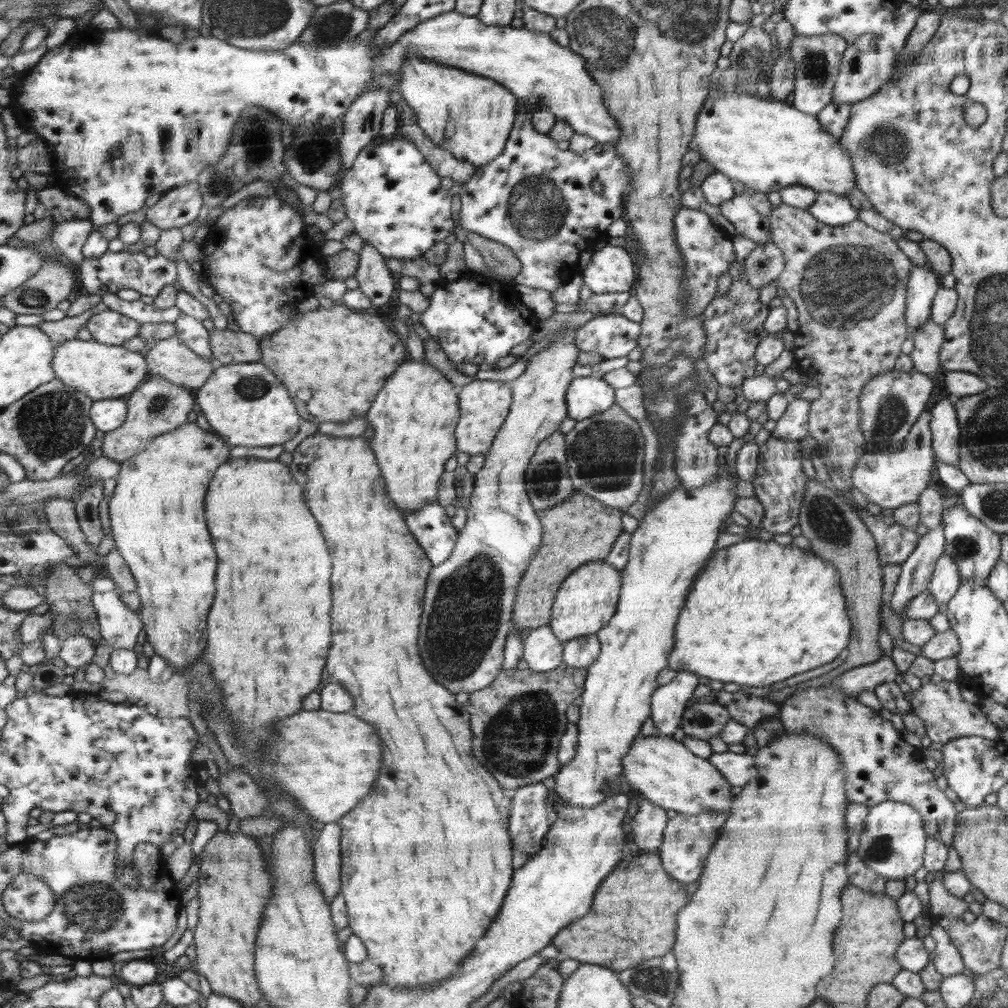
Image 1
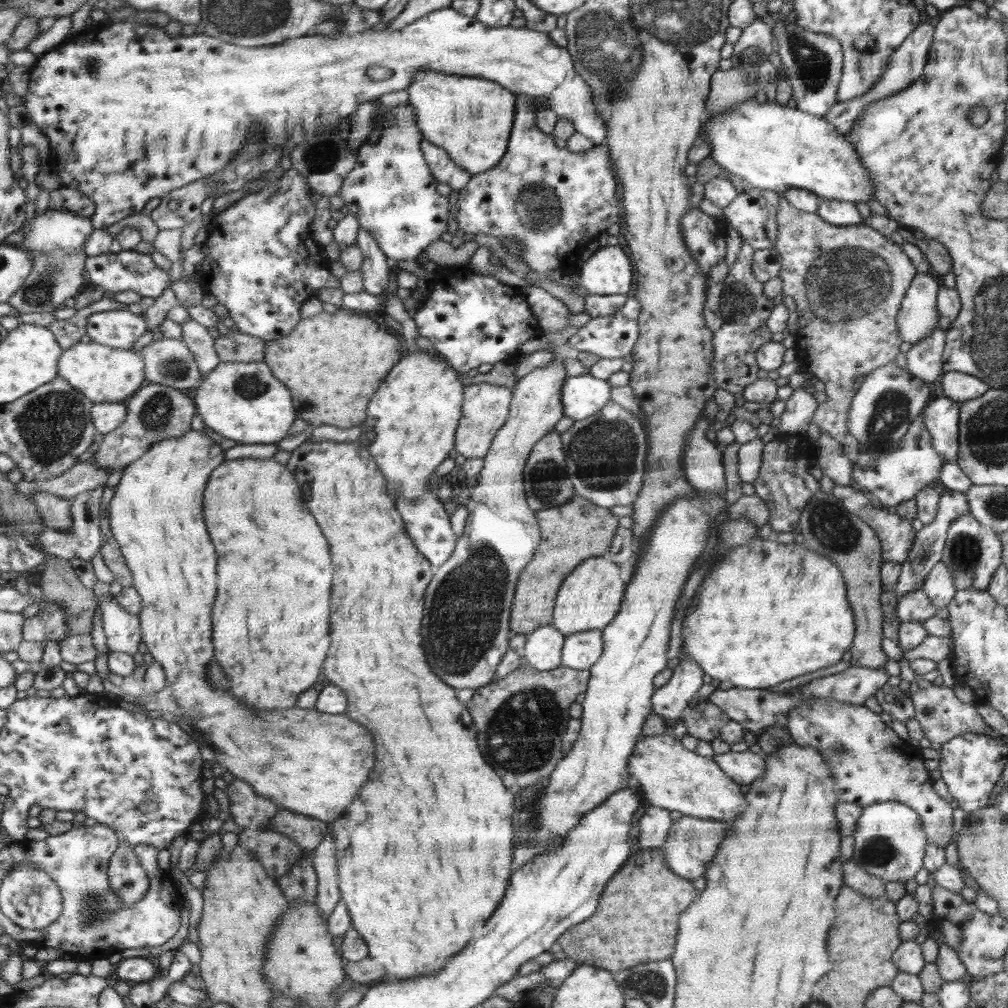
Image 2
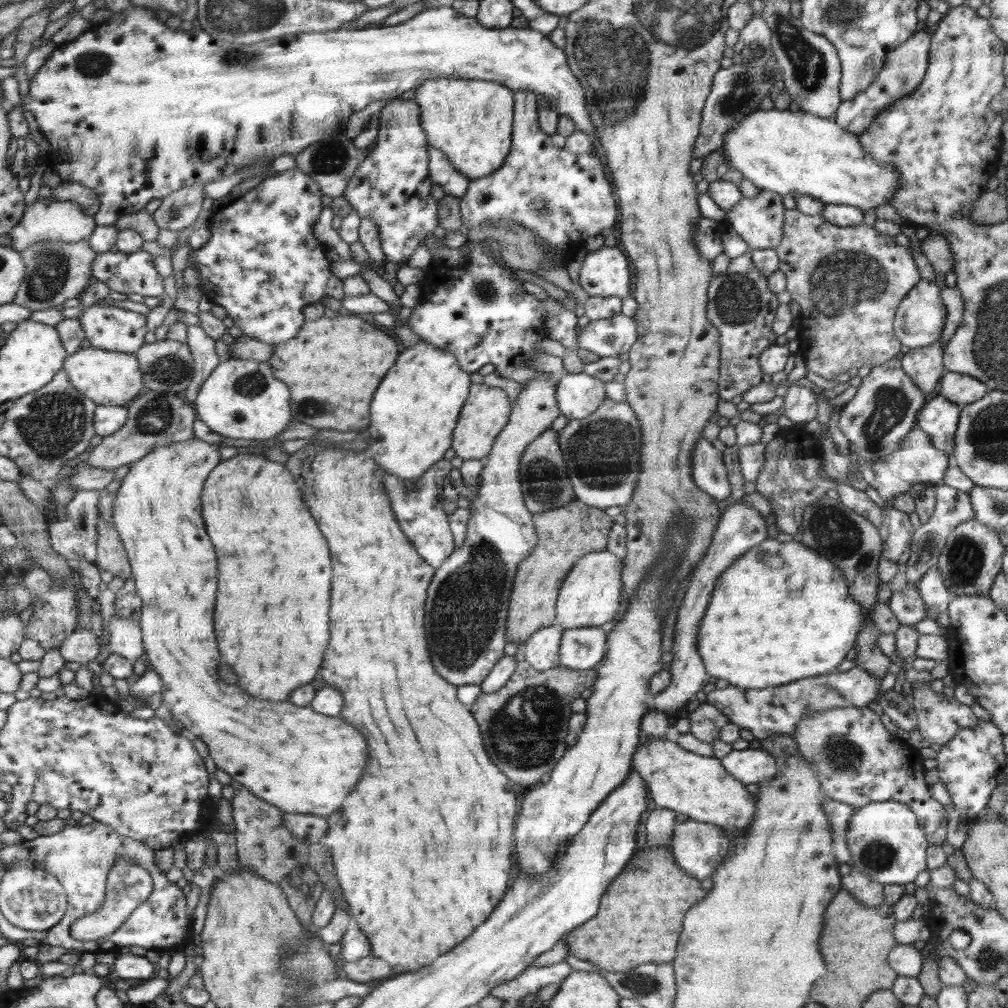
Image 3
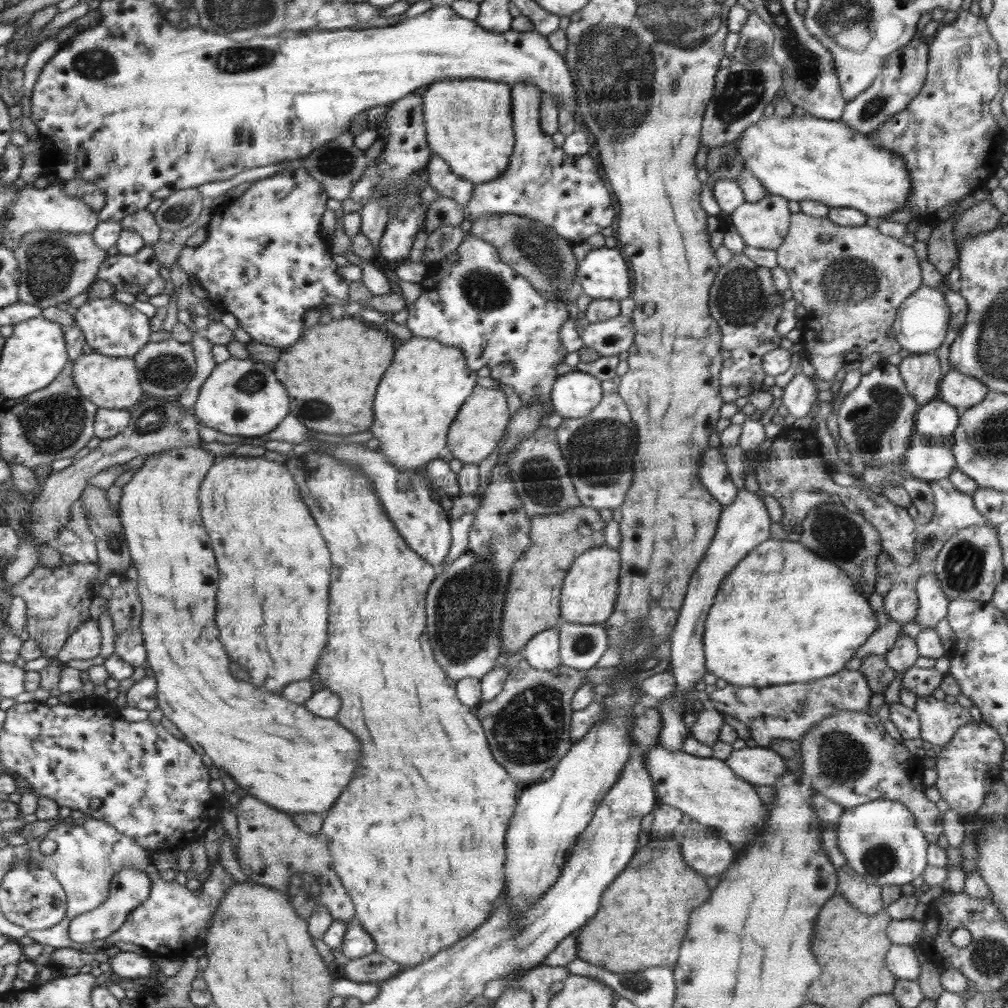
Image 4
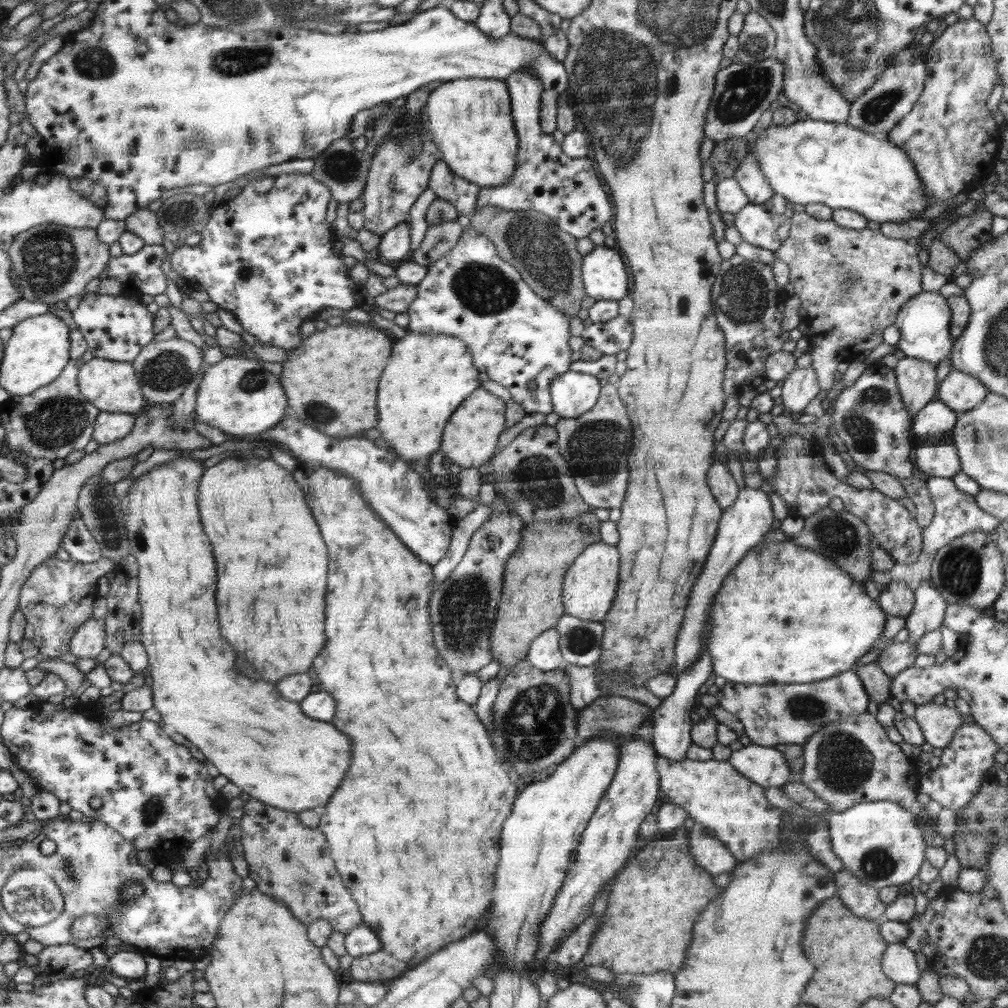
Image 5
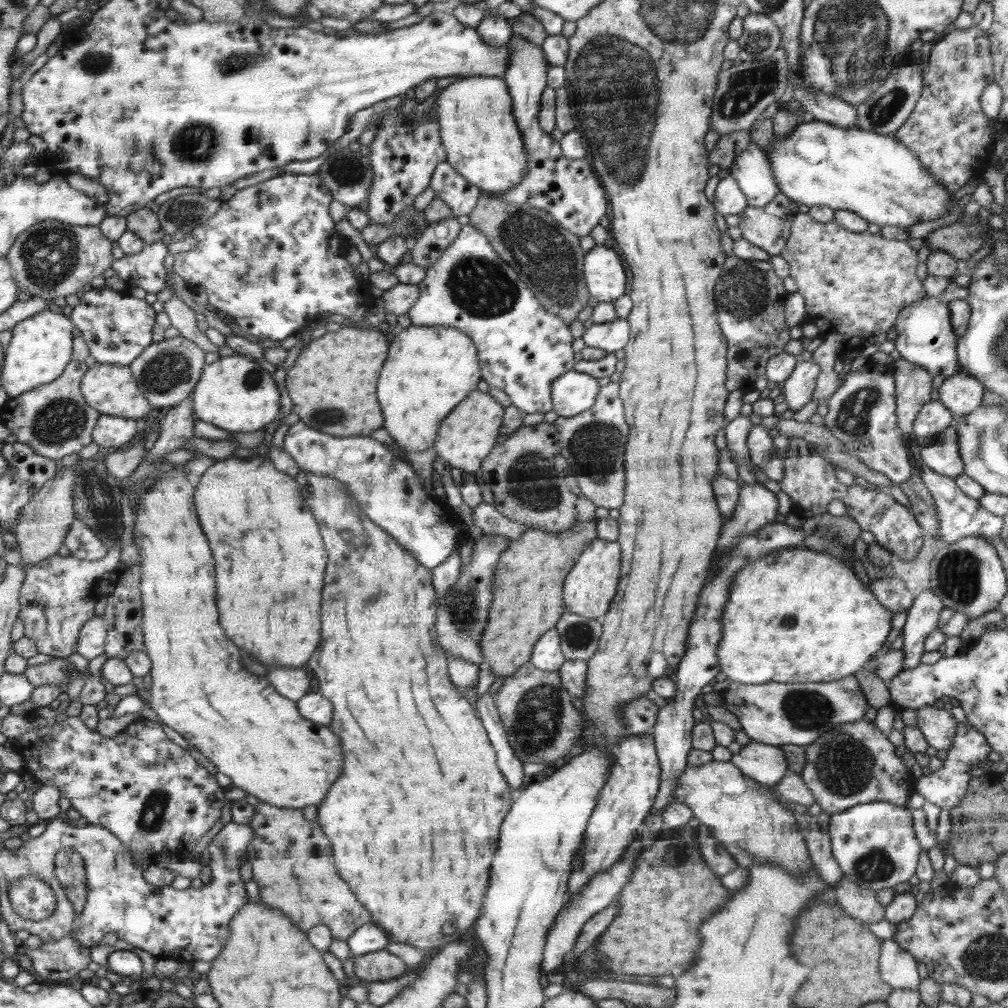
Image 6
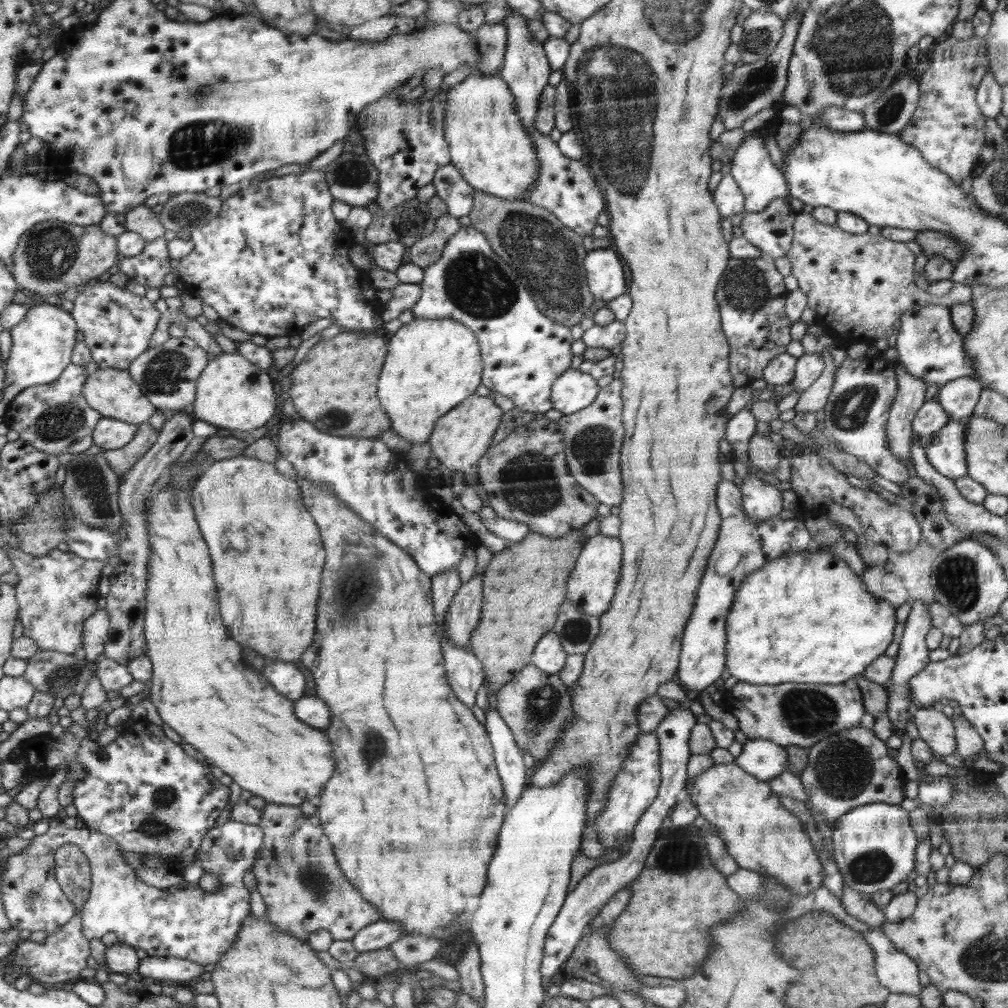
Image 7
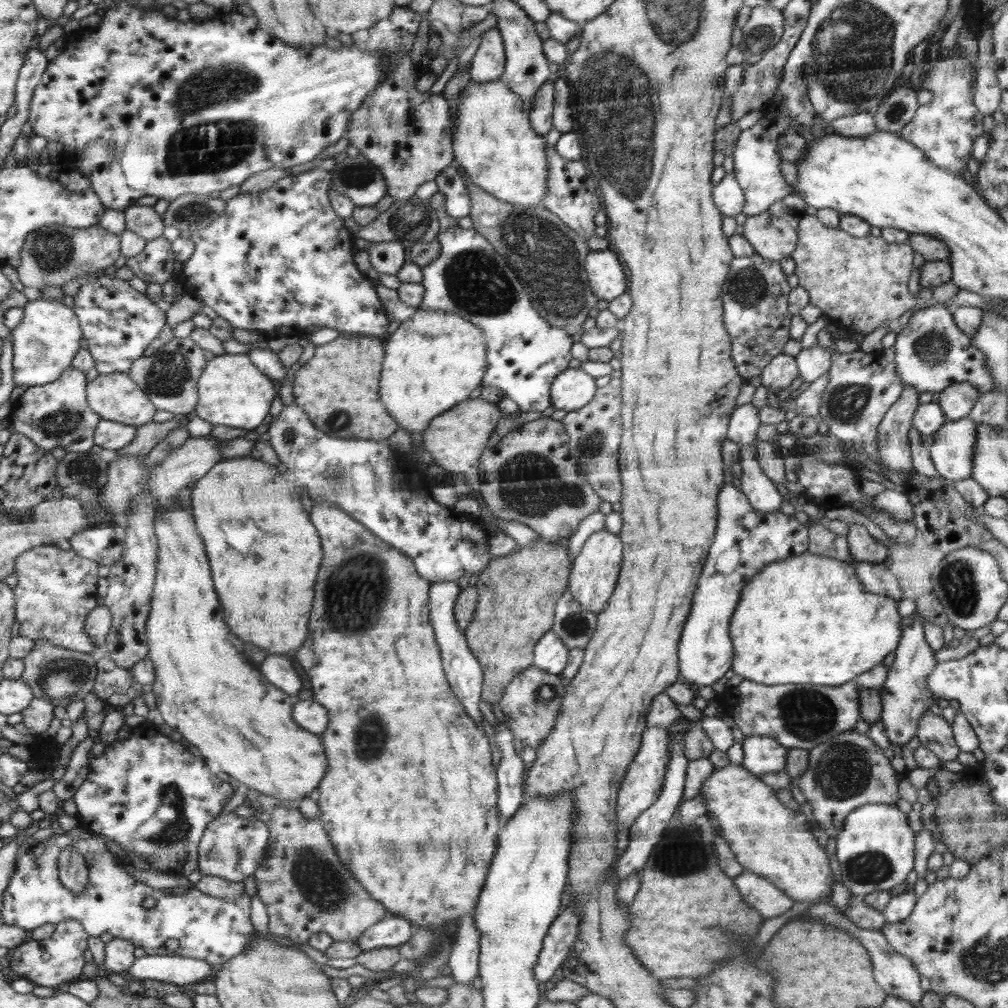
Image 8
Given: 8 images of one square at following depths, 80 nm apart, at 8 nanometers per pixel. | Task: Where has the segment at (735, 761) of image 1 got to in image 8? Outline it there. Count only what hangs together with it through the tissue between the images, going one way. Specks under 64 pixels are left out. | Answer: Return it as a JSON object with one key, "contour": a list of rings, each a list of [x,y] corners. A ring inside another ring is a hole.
{"contour":[[[746,737],[742,744],[744,758],[741,766],[756,775],[785,770],[788,749],[766,737]]]}

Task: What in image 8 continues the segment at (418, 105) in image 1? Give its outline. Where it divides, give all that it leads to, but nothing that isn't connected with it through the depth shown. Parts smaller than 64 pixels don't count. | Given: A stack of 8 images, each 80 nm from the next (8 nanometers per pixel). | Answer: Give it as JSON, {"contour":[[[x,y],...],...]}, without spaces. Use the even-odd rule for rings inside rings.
{"contour":[[[499,79],[492,82],[471,82],[465,86],[453,118],[453,150],[455,161],[466,171],[475,185],[483,188],[494,198],[518,206],[537,206],[547,193],[547,179],[550,177],[544,138],[530,130],[530,118],[523,109],[523,100]]]}

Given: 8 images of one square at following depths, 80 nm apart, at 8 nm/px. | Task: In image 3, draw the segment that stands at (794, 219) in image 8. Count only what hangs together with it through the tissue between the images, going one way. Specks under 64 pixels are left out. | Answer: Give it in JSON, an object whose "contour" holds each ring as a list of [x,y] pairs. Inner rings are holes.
{"contour":[[[761,189],[754,198],[741,198],[739,204],[722,217],[732,221],[733,232],[740,235],[749,249],[775,249],[781,244],[785,226],[782,197]]]}

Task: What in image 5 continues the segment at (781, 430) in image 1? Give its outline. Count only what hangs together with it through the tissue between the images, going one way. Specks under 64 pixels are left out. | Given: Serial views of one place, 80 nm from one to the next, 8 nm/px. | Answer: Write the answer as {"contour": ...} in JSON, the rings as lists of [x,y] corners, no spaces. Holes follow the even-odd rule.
{"contour":[[[797,367],[784,379],[782,402],[792,413],[800,412],[813,402],[819,392],[820,386],[817,383],[817,372],[814,368]]]}

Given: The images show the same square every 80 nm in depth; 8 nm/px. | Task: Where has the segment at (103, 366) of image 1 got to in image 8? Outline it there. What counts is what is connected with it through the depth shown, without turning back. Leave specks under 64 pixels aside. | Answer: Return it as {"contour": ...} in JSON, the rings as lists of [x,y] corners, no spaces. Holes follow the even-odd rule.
{"contour":[[[126,373],[100,374],[94,381],[88,383],[86,393],[88,394],[92,411],[100,415],[102,420],[127,423],[128,426],[138,428],[152,421],[157,412],[156,407],[149,401],[148,396],[142,392],[139,386]]]}

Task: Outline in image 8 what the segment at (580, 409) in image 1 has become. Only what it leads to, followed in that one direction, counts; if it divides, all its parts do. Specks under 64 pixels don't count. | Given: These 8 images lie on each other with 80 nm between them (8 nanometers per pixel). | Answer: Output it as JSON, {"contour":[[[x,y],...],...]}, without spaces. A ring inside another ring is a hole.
{"contour":[[[580,367],[568,368],[555,378],[551,386],[551,405],[566,412],[582,409],[590,404],[596,391],[592,375]]]}

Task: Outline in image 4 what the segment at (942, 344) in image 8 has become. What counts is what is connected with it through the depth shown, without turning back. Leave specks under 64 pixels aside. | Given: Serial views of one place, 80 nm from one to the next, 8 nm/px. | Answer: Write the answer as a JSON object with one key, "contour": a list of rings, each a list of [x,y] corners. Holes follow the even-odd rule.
{"contour":[[[921,285],[899,309],[899,318],[896,318],[891,333],[895,335],[895,341],[912,354],[937,352],[946,337],[949,319],[950,309],[944,300],[943,289]]]}

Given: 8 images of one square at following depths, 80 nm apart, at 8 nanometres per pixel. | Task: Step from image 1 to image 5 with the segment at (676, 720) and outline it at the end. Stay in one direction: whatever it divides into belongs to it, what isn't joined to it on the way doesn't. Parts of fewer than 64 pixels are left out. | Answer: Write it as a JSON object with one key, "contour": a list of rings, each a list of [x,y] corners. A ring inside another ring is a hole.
{"contour":[[[744,487],[739,492],[738,500],[728,510],[724,510],[722,520],[719,522],[718,537],[711,546],[711,552],[705,562],[705,568],[697,578],[694,590],[689,596],[689,604],[685,613],[685,622],[681,626],[680,637],[676,645],[676,671],[678,675],[687,671],[700,656],[703,646],[700,640],[700,633],[706,626],[705,616],[707,608],[712,606],[714,596],[721,587],[722,581],[728,573],[746,556],[748,550],[764,542],[764,536],[770,532],[772,522],[772,505],[770,505],[769,494],[761,489]]]}

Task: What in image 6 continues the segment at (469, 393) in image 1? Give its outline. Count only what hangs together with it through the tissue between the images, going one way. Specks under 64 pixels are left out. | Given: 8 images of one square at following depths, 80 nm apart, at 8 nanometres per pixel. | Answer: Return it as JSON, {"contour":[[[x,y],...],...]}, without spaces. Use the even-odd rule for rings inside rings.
{"contour":[[[473,391],[440,423],[434,441],[437,456],[454,468],[462,468],[466,477],[474,475],[496,446],[496,436],[502,426],[502,414],[504,406],[500,406],[489,393]]]}

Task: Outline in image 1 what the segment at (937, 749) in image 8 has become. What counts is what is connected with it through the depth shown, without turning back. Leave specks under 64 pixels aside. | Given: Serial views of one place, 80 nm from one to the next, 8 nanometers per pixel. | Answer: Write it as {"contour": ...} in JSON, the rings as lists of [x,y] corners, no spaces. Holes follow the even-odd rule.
{"contour":[[[958,680],[922,684],[912,693],[912,714],[921,718],[926,728],[928,738],[932,743],[946,745],[949,741],[961,737],[982,737],[985,740],[998,740],[1000,729],[991,723],[986,714],[981,711],[980,703],[967,702],[960,695]]]}

